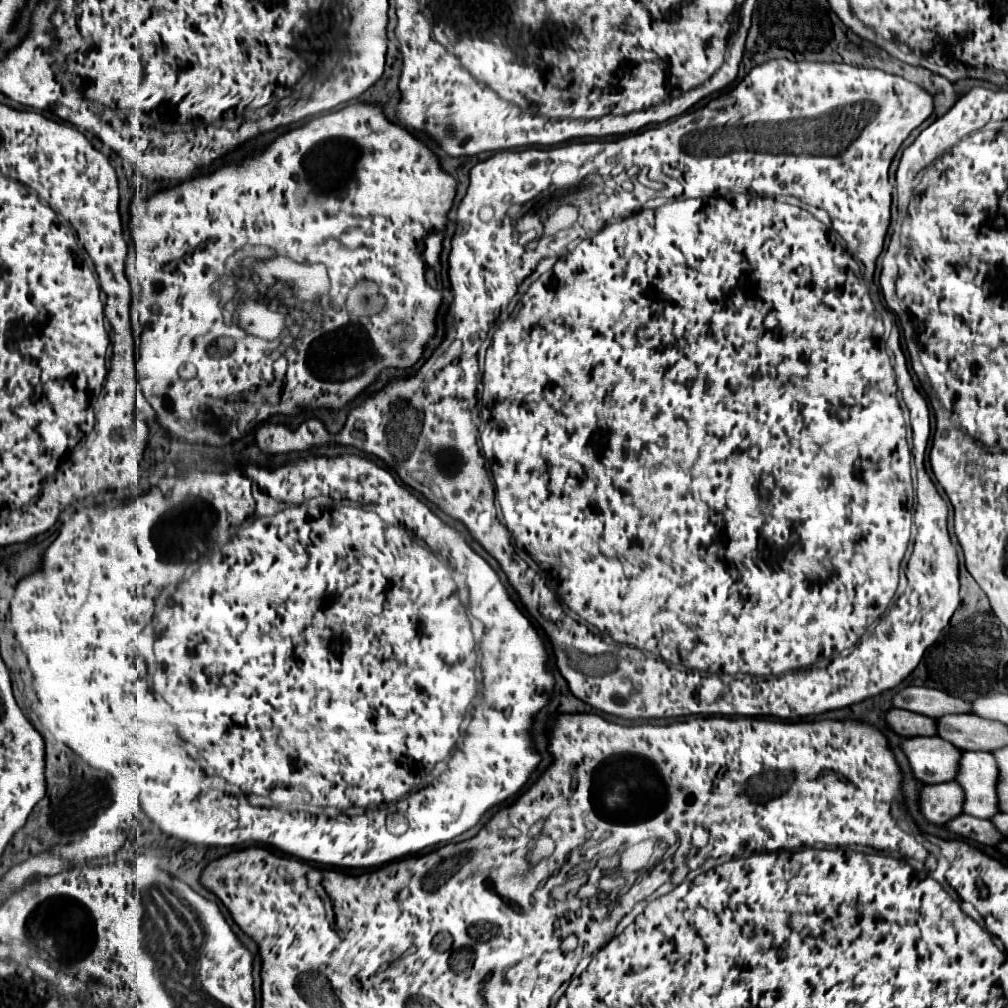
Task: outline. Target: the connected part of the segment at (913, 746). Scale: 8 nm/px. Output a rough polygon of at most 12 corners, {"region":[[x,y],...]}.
{"region":[[908,738],[902,744],[924,784],[956,780],[962,750],[948,740]]}

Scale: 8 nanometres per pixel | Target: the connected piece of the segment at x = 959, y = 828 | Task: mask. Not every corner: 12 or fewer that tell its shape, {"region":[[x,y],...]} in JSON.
{"region":[[954,818],[946,828],[962,838],[996,846],[1004,840],[990,820]]}

